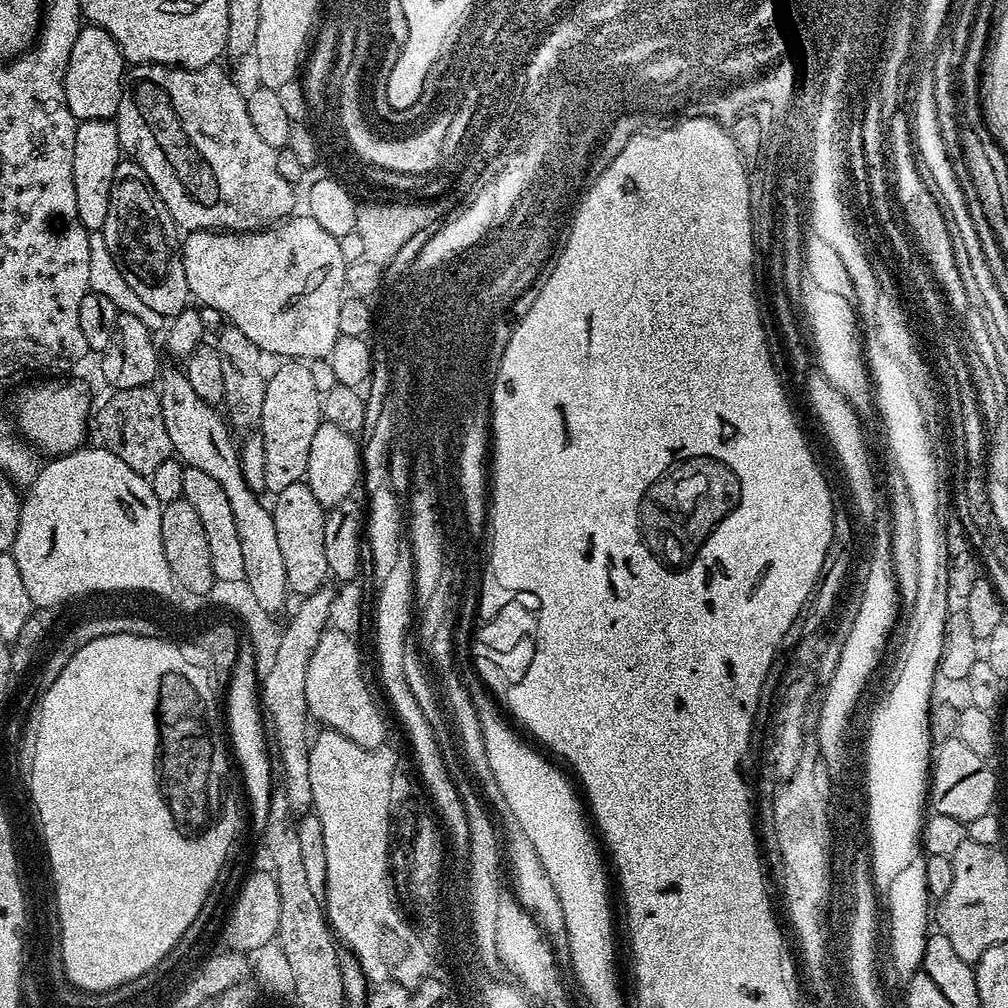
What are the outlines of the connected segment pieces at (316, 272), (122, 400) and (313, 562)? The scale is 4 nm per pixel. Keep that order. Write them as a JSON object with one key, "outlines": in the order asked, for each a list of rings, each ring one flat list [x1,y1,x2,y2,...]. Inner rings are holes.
{"outlines":[[[307,214,293,215,291,218,258,232,234,232,231,230,205,230,202,232,188,232,185,235,184,248,182,244,182,259,186,270,186,286,188,287,193,301,201,300,199,303,205,308,213,308,222,313,223,319,229,325,236,327,250,338,254,346,260,348,264,354,273,352,279,358,295,358,305,362,311,362,327,357,335,340,341,336,338,330,338,310,342,302,346,299,346,287,344,281,346,261,342,258,340,241,335,236,331,236,313,216]],[[155,387,146,388,121,388,111,393,112,397,94,412,94,436,98,439,99,447,110,450,110,454,118,454,130,470,134,470,139,476,151,478,154,470,162,466,173,455,170,437,166,434,165,423,162,420,162,406,160,405,160,393]],[[306,482,286,486,286,490,275,493,274,500,276,505,272,504,270,509,285,563,288,591,303,598,323,587,329,579,326,546,322,543,326,509,314,498,314,490]]]}

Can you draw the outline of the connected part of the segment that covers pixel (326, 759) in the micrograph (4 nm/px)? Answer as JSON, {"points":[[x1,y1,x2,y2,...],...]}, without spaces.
{"points":[[320,730,311,741,308,761,312,808,322,822,322,838,326,841,326,890,322,898,331,927,343,943,344,940,348,943,347,951,355,956,368,981,375,985,398,982,412,990,423,981,421,972,428,966,428,958,392,907,388,881,385,880,384,824,391,818,388,813,388,776,392,776,392,756,396,751,392,746,363,748,341,732]]}

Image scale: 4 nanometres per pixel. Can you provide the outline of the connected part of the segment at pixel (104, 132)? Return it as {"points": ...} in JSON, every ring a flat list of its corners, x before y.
{"points":[[82,120,74,134,74,198,78,202,78,218,89,233,103,229,106,210,110,210,110,186,114,170,118,170,122,149,118,130,112,120]]}

